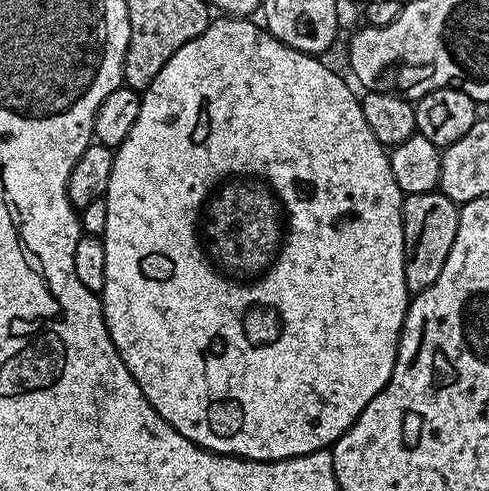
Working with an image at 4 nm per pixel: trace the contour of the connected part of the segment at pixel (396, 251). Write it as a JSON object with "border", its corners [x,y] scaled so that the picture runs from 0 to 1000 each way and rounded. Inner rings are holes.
{"border":[[[442,33],[442,35],[436,35],[436,37],[434,37],[434,39],[431,39],[431,43],[427,43],[427,49],[425,49],[425,55],[421,55],[421,59],[419,59],[419,61],[417,61],[417,63],[415,63],[415,65],[413,65],[413,73],[397,73],[397,81],[389,81],[389,90],[372,90],[372,98],[364,98],[364,106],[356,106],[356,114],[348,114],[348,122],[339,122],[339,130],[331,130],[331,147],[323,147],[323,155],[315,155],[315,163],[313,163],[313,165],[311,165],[311,169],[307,169],[307,173],[305,173],[305,175],[303,175],[303,177],[299,177],[299,179],[297,179],[297,183],[294,183],[294,185],[292,185],[292,187],[290,187],[290,198],[288,198],[288,202],[286,202],[286,218],[284,218],[284,220],[282,220],[282,244],[274,244],[274,261],[266,261],[266,277],[258,277],[258,285],[249,285],[249,293],[247,293],[247,295],[245,295],[245,297],[239,297],[239,299],[235,299],[235,305],[233,305],[233,342],[225,342],[225,375],[223,375],[223,377],[221,377],[221,391],[219,391],[219,395],[215,395],[215,397],[213,397],[213,401],[211,401],[211,407],[213,407],[213,413],[215,413],[215,415],[217,415],[217,464],[215,464],[215,466],[213,466],[213,475],[211,475],[211,479],[209,479],[209,483],[211,483],[211,489],[213,489],[213,503],[215,503],[215,505],[217,505],[217,578],[215,578],[215,580],[213,580],[213,595],[211,595],[211,601],[209,601],[209,613],[211,613],[211,619],[213,619],[213,658],[215,658],[215,660],[217,660],[217,668],[219,668],[219,670],[221,670],[221,674],[223,674],[223,676],[225,676],[225,692],[233,692],[233,709],[235,709],[235,711],[237,711],[237,715],[239,715],[239,717],[241,717],[241,725],[249,725],[249,733],[252,733],[252,735],[254,735],[254,739],[256,739],[256,741],[258,741],[258,749],[266,749],[266,766],[274,766],[274,774],[276,774],[276,776],[278,776],[278,780],[280,780],[280,782],[282,782],[282,790],[290,790],[290,798],[292,798],[292,800],[294,800],[294,804],[297,804],[297,807],[299,807],[299,815],[301,815],[301,817],[303,817],[303,821],[305,821],[305,823],[307,823],[307,825],[309,825],[309,827],[311,827],[311,829],[313,829],[313,831],[315,831],[315,839],[323,839],[323,847],[331,847],[331,855],[339,855],[339,864],[348,864],[348,866],[350,866],[350,868],[354,868],[354,870],[356,870],[356,872],[358,872],[358,876],[362,876],[362,878],[364,878],[364,880],[372,880],[372,888],[380,888],[380,896],[389,896],[389,898],[391,898],[391,900],[403,900],[403,902],[405,902],[405,906],[409,906],[409,910],[413,910],[413,914],[415,914],[415,916],[429,916],[429,919],[434,919],[434,923],[438,923],[438,925],[472,925],[472,927],[474,927],[474,931],[479,931],[479,933],[515,933],[515,935],[517,935],[517,937],[519,937],[519,939],[521,939],[521,941],[566,941],[566,939],[569,939],[569,937],[577,937],[577,935],[579,935],[579,933],[607,933],[607,931],[609,931],[609,929],[618,929],[618,927],[620,927],[620,925],[640,925],[640,921],[642,921],[642,919],[644,919],[644,916],[671,916],[671,914],[673,914],[673,910],[677,910],[677,906],[679,906],[679,902],[683,902],[683,900],[687,900],[687,898],[691,898],[691,896],[693,896],[693,894],[695,894],[695,890],[697,890],[697,888],[701,888],[701,884],[706,884],[706,882],[708,882],[708,880],[710,880],[710,876],[712,876],[712,874],[716,874],[716,872],[718,872],[718,870],[720,870],[720,868],[722,868],[722,866],[724,866],[724,862],[728,862],[728,857],[730,857],[730,855],[732,855],[732,847],[734,847],[734,845],[736,845],[736,841],[738,841],[738,839],[740,839],[740,831],[748,831],[748,823],[757,823],[757,815],[765,815],[765,807],[773,807],[773,798],[781,798],[781,790],[783,790],[783,788],[785,788],[785,784],[789,784],[789,780],[793,780],[793,776],[796,776],[796,774],[798,774],[798,766],[800,766],[800,764],[802,764],[802,760],[804,760],[804,758],[806,758],[806,733],[808,733],[808,731],[810,731],[810,719],[812,719],[812,717],[814,717],[814,692],[816,692],[816,690],[818,690],[818,678],[820,678],[820,676],[822,676],[822,668],[824,668],[824,666],[826,666],[826,646],[828,646],[828,644],[830,644],[830,635],[832,635],[832,633],[834,633],[834,619],[836,619],[836,613],[838,613],[838,601],[836,601],[836,595],[834,595],[834,589],[832,589],[832,587],[830,587],[830,562],[828,562],[828,560],[826,560],[826,450],[824,450],[824,448],[822,448],[822,424],[824,424],[824,422],[826,422],[826,405],[828,405],[828,397],[824,397],[824,395],[820,395],[820,393],[818,393],[818,385],[816,385],[816,383],[814,383],[814,367],[806,367],[806,350],[804,350],[804,348],[802,348],[802,326],[800,326],[800,320],[798,320],[798,314],[796,314],[796,308],[793,308],[793,305],[791,305],[791,303],[789,303],[789,299],[787,299],[787,297],[785,297],[785,295],[783,295],[783,293],[779,293],[779,289],[775,289],[775,285],[771,285],[771,283],[769,283],[769,279],[767,279],[767,277],[765,277],[765,269],[757,269],[757,253],[748,253],[748,236],[740,236],[740,220],[738,220],[738,218],[736,218],[736,200],[734,200],[734,198],[732,198],[732,191],[726,191],[726,187],[724,187],[724,185],[720,185],[720,183],[718,183],[718,179],[716,179],[716,177],[712,177],[712,175],[710,175],[710,171],[708,171],[708,169],[703,169],[703,167],[701,167],[701,163],[699,163],[699,161],[695,161],[695,159],[693,159],[693,155],[691,155],[691,153],[687,153],[687,151],[685,151],[685,147],[683,147],[683,145],[679,145],[679,143],[677,143],[677,138],[675,138],[675,136],[671,136],[671,134],[669,134],[669,130],[667,130],[667,128],[663,128],[663,122],[656,122],[656,120],[654,120],[654,118],[652,118],[652,116],[646,116],[646,114],[640,114],[640,112],[636,112],[636,110],[620,110],[620,108],[618,108],[618,106],[609,106],[609,104],[607,104],[607,102],[603,102],[603,100],[601,100],[601,98],[593,98],[593,96],[591,96],[591,94],[587,94],[587,92],[585,92],[585,90],[577,90],[577,88],[575,88],[575,86],[571,86],[571,81],[566,81],[566,77],[560,77],[560,75],[556,75],[556,71],[554,71],[554,69],[550,69],[550,67],[548,67],[548,63],[546,63],[546,59],[542,59],[542,55],[540,55],[540,53],[538,53],[538,51],[532,51],[532,49],[526,49],[526,53],[521,53],[521,49],[519,49],[519,47],[515,47],[515,41],[509,41],[509,39],[507,39],[507,37],[505,37],[505,35],[499,35],[499,33]]]}

